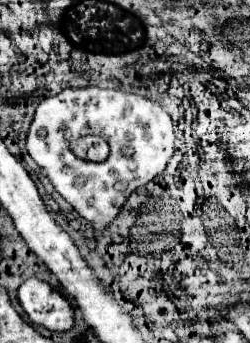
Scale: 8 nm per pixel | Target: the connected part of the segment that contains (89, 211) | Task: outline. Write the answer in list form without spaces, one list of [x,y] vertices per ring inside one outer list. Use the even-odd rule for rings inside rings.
[[[101,87],[63,89],[39,103],[29,127],[27,149],[63,199],[71,201],[73,209],[101,231],[137,187],[163,173],[173,155],[173,123],[159,103],[141,95]],[[83,135],[101,135],[111,147],[109,159],[95,163],[75,157],[69,145]]]

